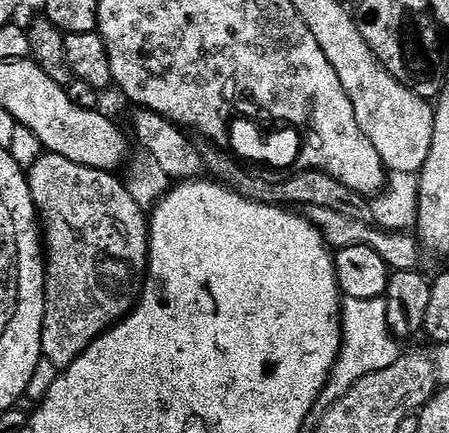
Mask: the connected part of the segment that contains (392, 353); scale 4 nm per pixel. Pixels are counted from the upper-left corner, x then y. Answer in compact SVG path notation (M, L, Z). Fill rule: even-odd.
M344 298L342 302L342 317L344 320L344 345L340 356L332 369L324 391L320 394L320 402L331 404L337 402L362 376L370 376L370 372L378 372L382 368L390 368L402 356L401 343L386 320L386 304L384 298L374 300L356 300Z

